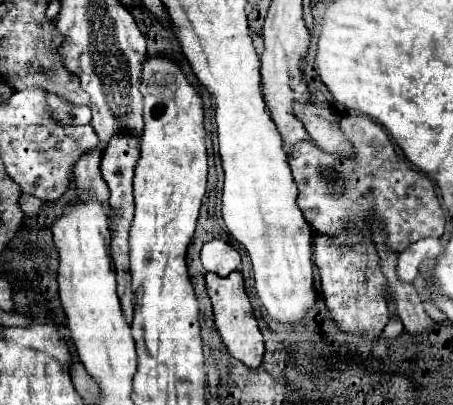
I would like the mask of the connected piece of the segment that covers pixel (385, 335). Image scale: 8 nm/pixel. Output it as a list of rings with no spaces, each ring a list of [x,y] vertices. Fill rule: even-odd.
[[[399,319],[390,320],[384,328],[381,338],[389,341],[401,334],[403,330],[403,324]]]

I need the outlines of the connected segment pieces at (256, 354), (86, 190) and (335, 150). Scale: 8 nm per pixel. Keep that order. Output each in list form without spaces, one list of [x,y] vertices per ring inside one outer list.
[[[232,272],[226,278],[218,274],[206,274],[206,290],[212,300],[212,310],[214,310],[214,324],[216,330],[228,348],[228,352],[244,362],[250,368],[258,368],[262,364],[262,354],[264,354],[264,340],[258,330],[258,322],[252,316],[252,306],[244,290],[244,280],[240,272]]]
[[[100,142],[96,152],[82,156],[74,166],[74,184],[76,184],[80,198],[86,202],[94,196],[96,200],[102,202],[102,206],[106,206],[110,200],[110,190],[100,174],[100,152],[104,148],[106,144]]]
[[[294,102],[294,116],[302,120],[306,132],[318,146],[322,146],[330,154],[348,154],[350,146],[342,132],[338,130],[338,118],[330,108],[322,108],[316,104]]]

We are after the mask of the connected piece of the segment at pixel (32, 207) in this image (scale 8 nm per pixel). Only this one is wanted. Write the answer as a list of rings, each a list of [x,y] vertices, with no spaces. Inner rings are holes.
[[[22,194],[20,196],[20,208],[22,208],[22,212],[26,216],[32,216],[32,214],[40,212],[44,206],[46,206],[46,202],[42,202],[42,200],[34,198],[34,196],[28,196],[28,194]]]

